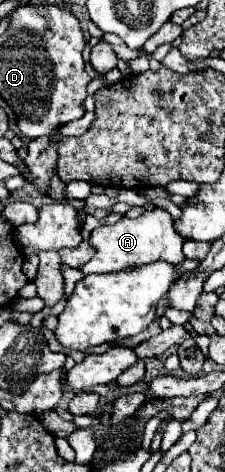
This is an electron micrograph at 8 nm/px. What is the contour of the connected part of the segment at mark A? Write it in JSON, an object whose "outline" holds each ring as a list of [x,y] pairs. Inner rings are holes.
{"outline":[[[164,208],[146,210],[142,216],[138,216],[134,220],[124,216],[116,224],[98,226],[96,230],[92,230],[90,246],[96,250],[96,254],[80,270],[88,276],[88,274],[118,272],[118,270],[148,264],[148,262],[154,262],[154,260],[166,260],[170,264],[182,264],[182,260],[184,260],[182,242],[184,242],[184,238],[180,238],[176,234],[174,220]]]}

